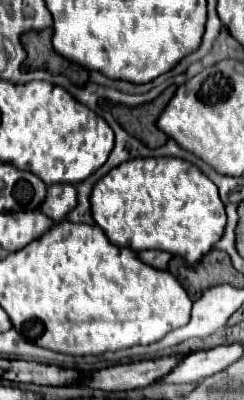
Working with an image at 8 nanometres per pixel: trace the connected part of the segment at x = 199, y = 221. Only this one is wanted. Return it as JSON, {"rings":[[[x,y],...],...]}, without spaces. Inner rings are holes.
{"rings":[[[138,157],[118,165],[94,185],[90,203],[96,225],[102,227],[114,245],[130,247],[134,251],[164,249],[172,255],[180,255],[190,265],[198,263],[214,247],[226,227],[226,213],[224,203],[218,197],[218,187],[196,165],[178,157]]]}

